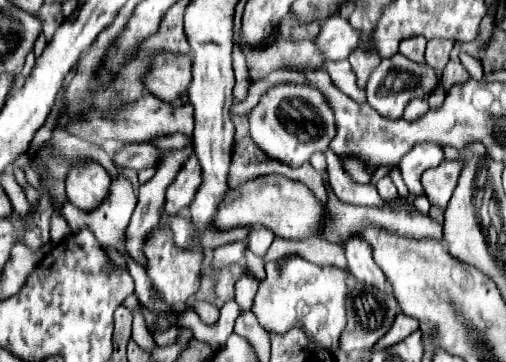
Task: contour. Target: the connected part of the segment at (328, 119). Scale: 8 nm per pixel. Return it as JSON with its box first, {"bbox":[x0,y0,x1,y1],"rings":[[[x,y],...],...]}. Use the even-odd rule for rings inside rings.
{"bbox":[248,84,336,166],"rings":[[[278,84],[270,88],[258,102],[258,106],[248,114],[250,118],[250,132],[256,146],[260,146],[268,156],[288,164],[300,166],[302,162],[310,160],[314,152],[326,152],[332,138],[336,136],[336,122],[334,112],[326,100],[326,96],[310,86],[296,86],[296,84]],[[308,108],[314,112],[314,124],[304,120],[302,112]]]}

